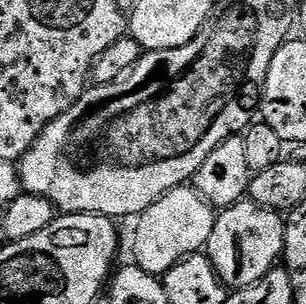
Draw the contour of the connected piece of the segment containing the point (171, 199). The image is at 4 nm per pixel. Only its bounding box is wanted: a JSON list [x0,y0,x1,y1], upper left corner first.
[134,187,216,275]

